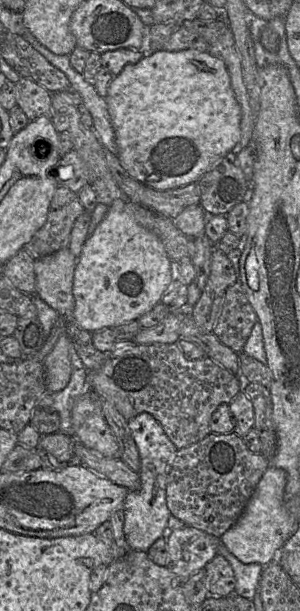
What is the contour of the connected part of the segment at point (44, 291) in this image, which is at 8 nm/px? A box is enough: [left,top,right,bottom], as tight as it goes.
[35,247,78,317]

